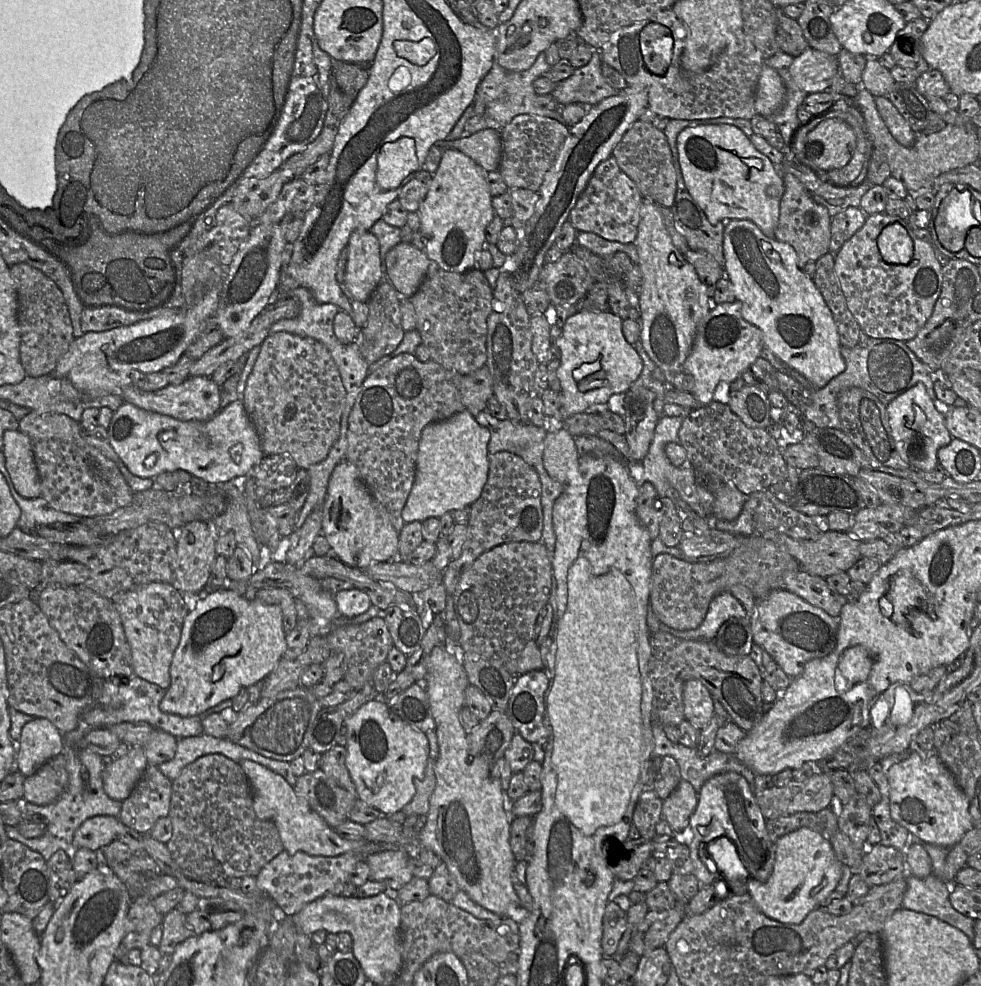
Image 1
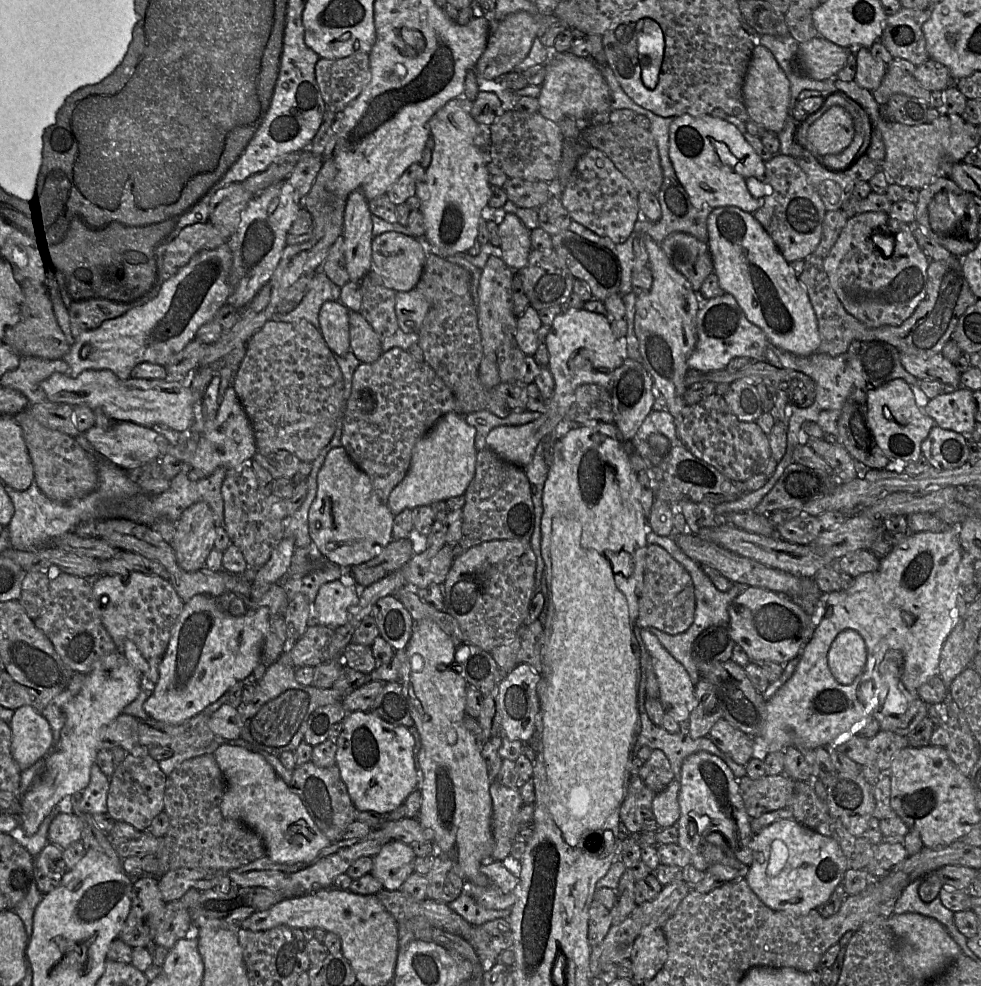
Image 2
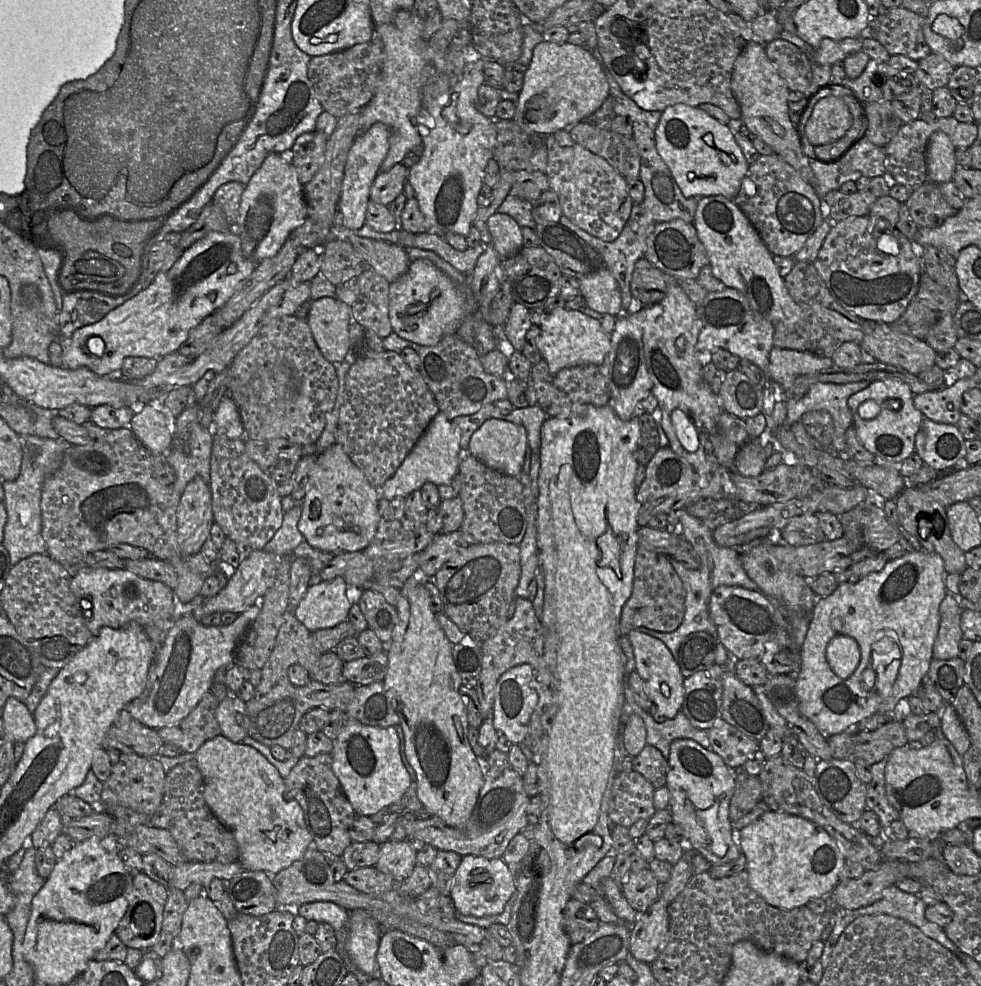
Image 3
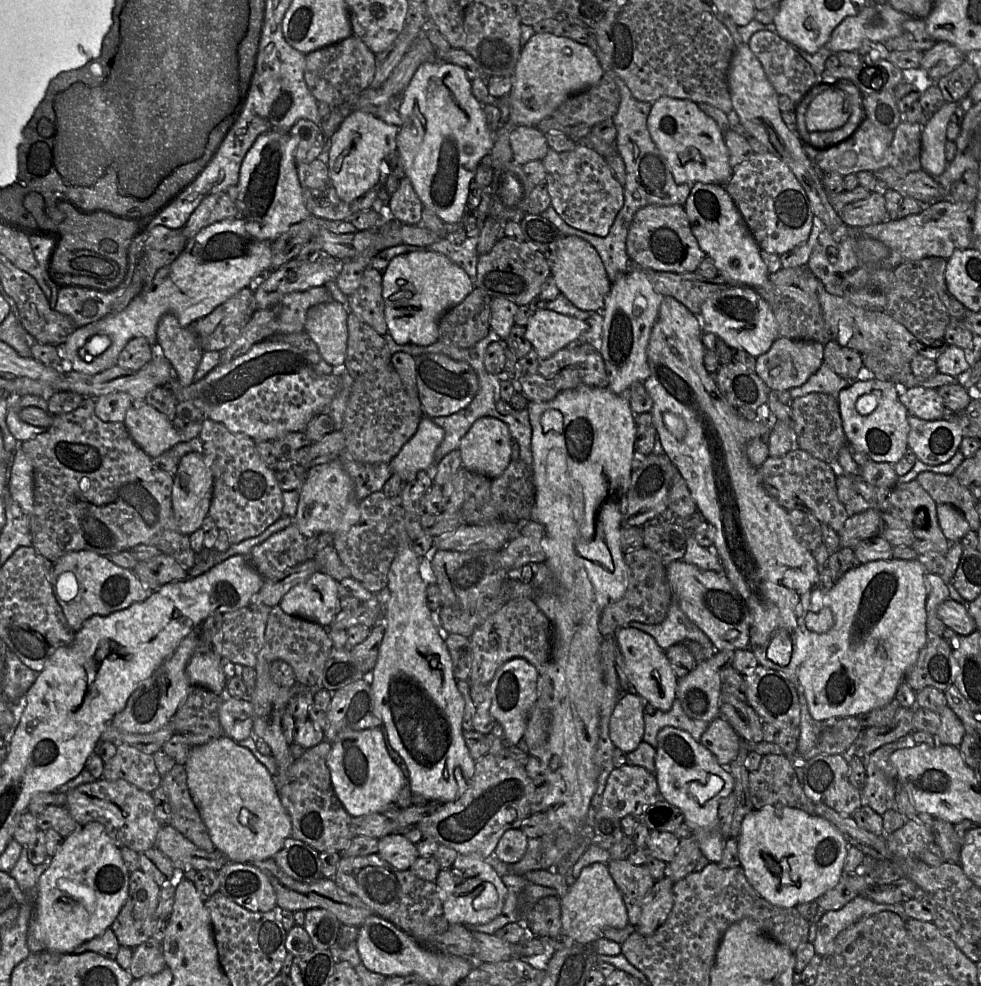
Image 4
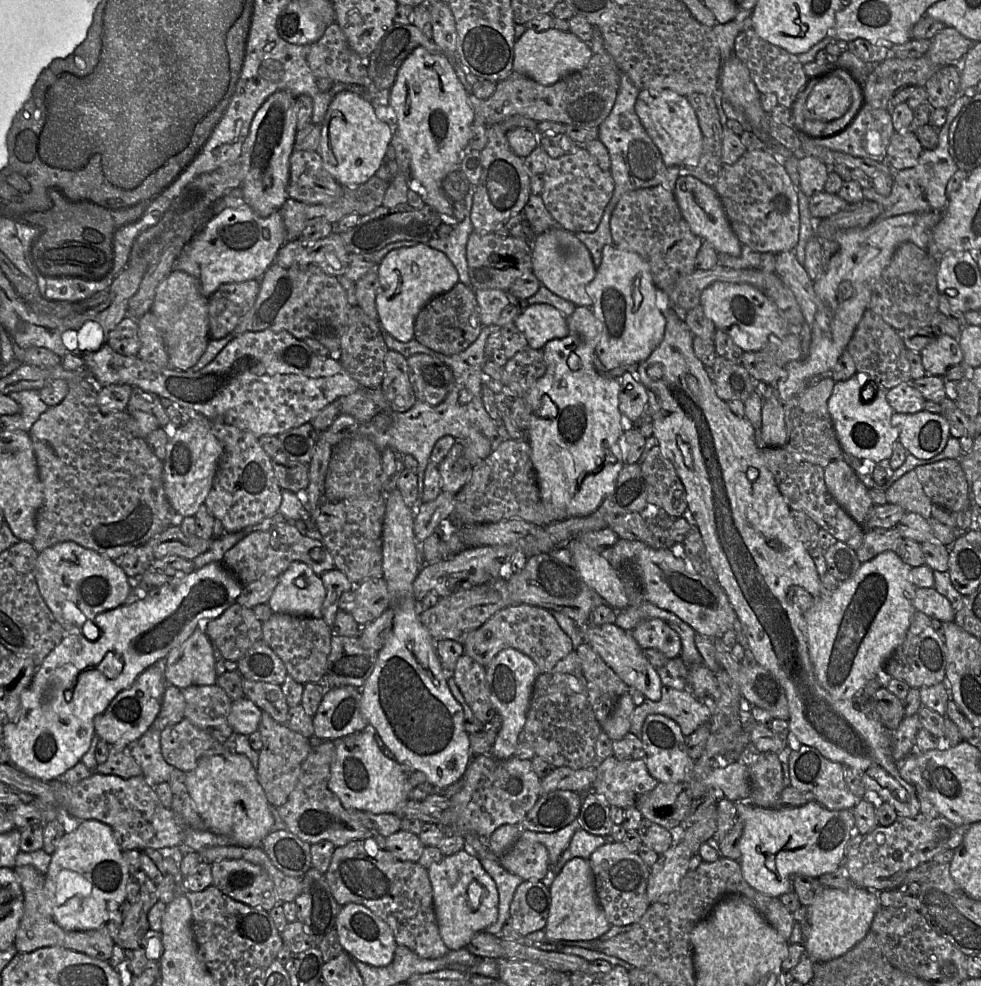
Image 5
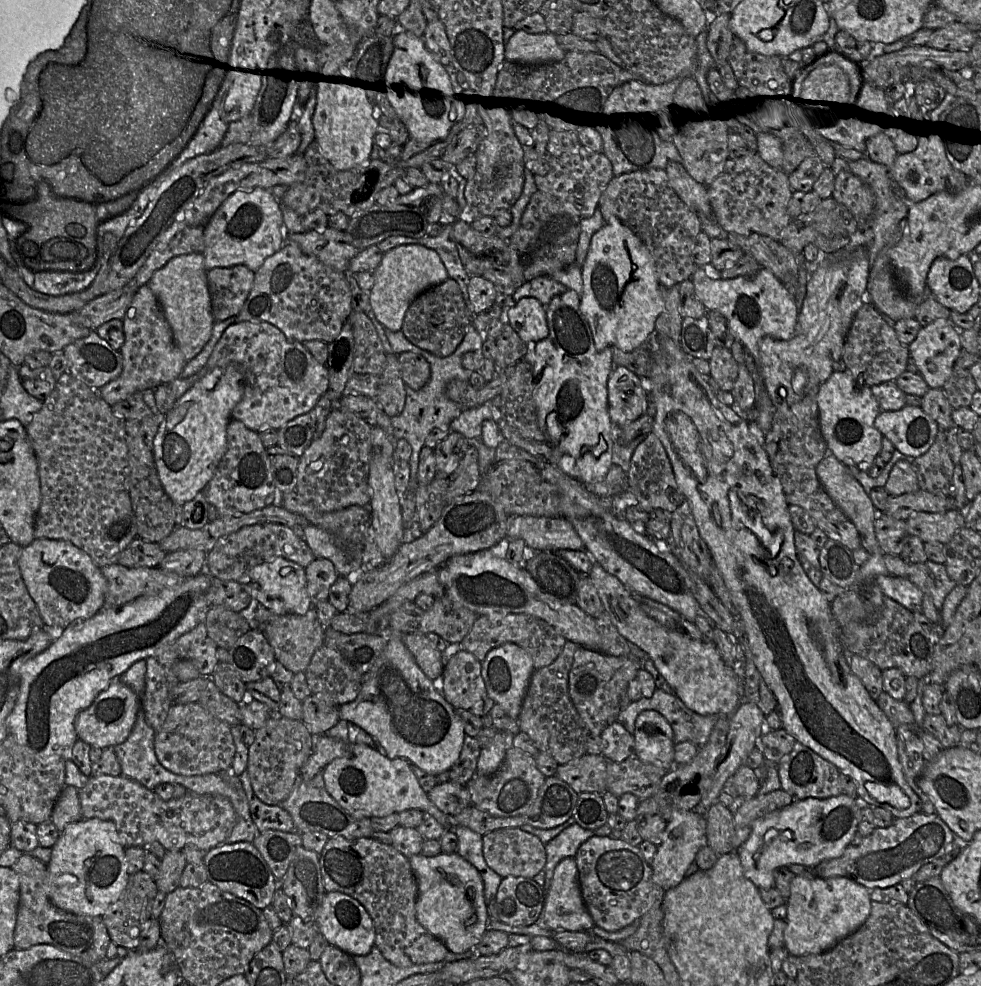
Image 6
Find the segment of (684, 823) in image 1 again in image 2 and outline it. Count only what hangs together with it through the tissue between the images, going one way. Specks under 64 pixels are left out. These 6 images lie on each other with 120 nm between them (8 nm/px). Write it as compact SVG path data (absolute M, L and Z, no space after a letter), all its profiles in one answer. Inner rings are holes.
M674 779L663 791L655 794L652 809L654 820L660 828L676 825L680 817L679 791L679 780Z

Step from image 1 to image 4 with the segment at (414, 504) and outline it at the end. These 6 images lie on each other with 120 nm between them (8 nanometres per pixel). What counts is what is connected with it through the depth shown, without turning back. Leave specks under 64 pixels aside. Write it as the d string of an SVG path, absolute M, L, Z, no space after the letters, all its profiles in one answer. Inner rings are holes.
M423 416L415 434L402 446L398 454L390 461L392 473L396 473L403 482L416 479L419 471L429 470L435 464L435 452L444 438L444 430L428 416Z

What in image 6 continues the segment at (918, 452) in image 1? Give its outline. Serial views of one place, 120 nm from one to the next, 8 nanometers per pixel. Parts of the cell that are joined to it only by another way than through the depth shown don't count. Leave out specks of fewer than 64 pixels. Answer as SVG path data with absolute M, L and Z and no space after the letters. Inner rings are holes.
M848 369L844 372L834 371L819 386L817 404L820 431L829 453L844 464L872 462L882 449L884 435L875 425L875 419L882 409L871 387L859 384Z

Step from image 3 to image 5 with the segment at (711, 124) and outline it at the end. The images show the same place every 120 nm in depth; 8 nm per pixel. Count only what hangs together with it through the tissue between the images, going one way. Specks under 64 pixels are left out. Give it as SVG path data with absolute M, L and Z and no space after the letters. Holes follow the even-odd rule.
M639 90L635 112L643 127L659 149L665 165L695 166L702 151L703 136L697 115L687 97L672 90Z

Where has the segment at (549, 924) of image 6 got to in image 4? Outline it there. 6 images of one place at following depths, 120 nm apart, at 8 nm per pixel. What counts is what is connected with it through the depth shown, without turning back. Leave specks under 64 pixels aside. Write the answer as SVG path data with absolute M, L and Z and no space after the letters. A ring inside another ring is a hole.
M593 863L584 867L580 875L571 881L567 892L560 898L561 936L573 943L591 944L602 938L606 928L622 929L628 923L628 915L622 894L611 877L606 864Z

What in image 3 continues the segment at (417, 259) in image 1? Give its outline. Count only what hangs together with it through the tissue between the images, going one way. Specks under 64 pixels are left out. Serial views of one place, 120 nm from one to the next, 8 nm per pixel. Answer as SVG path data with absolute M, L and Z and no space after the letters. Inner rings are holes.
M335 223L331 238L350 242L367 262L368 267L384 277L390 284L404 275L410 265L406 248L380 239L358 236L354 231Z

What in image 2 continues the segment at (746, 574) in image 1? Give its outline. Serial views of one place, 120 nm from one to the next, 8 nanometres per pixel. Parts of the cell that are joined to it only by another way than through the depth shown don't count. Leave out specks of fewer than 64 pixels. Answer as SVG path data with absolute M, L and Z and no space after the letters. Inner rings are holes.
M648 544L645 554L643 587L639 597L639 613L635 622L639 629L656 628L670 635L685 632L695 615L695 592L690 574L666 549Z

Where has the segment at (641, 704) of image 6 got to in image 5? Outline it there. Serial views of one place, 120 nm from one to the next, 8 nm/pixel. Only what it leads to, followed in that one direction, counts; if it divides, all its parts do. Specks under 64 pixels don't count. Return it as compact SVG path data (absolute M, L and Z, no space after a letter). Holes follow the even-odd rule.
M662 686L659 701L647 699L642 705L636 706L631 718L630 732L640 738L642 726L647 716L660 714L673 719L687 738L700 726L708 725L713 715L710 700L703 701L689 689L676 690Z

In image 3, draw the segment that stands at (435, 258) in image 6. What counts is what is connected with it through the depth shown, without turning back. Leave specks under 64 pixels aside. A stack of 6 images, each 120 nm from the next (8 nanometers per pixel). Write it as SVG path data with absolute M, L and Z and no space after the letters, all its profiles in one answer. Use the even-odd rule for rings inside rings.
M415 259L407 272L389 284L389 318L394 333L422 346L434 346L447 335L454 334L466 314L466 300L455 284L431 262Z

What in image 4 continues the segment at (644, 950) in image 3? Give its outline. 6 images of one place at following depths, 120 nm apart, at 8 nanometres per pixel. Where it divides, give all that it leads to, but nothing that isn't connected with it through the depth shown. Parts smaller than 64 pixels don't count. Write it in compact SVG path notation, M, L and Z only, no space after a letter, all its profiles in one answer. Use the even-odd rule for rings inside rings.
M665 875L655 881L642 905L641 916L636 931L650 936L667 920L673 907L674 881Z

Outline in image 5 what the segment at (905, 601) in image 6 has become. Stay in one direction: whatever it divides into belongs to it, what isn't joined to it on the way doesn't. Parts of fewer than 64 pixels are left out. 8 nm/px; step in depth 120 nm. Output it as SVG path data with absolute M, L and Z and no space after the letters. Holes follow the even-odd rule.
M917 588L913 599L914 608L931 619L954 622L955 610L950 601L934 588Z

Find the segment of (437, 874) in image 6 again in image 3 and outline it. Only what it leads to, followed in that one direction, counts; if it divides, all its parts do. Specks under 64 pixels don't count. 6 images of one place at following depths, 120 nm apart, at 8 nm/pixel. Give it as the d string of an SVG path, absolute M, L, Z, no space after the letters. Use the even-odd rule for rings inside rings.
M462 856L454 876L450 893L456 911L474 917L486 917L501 914L506 903L516 893L516 878L502 858L487 859L481 856Z

